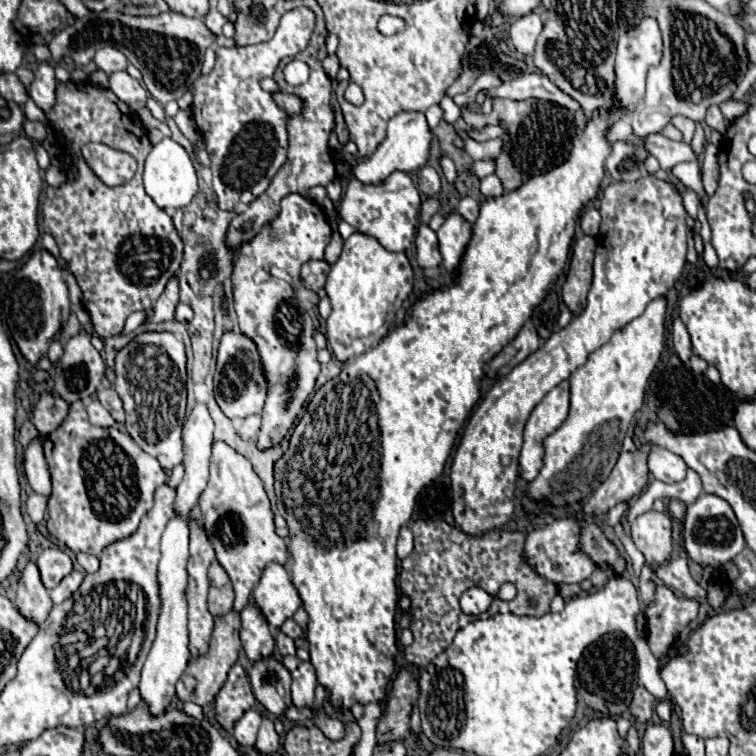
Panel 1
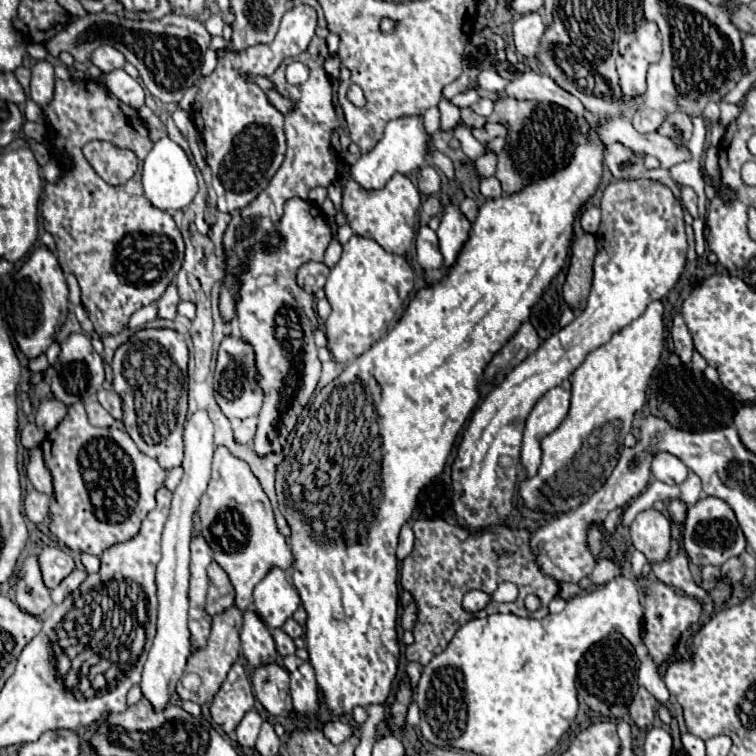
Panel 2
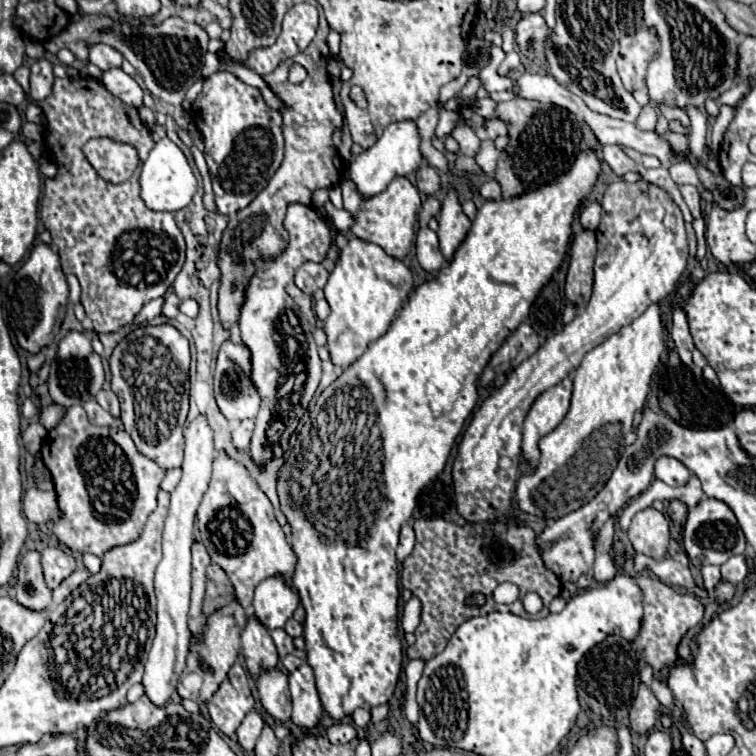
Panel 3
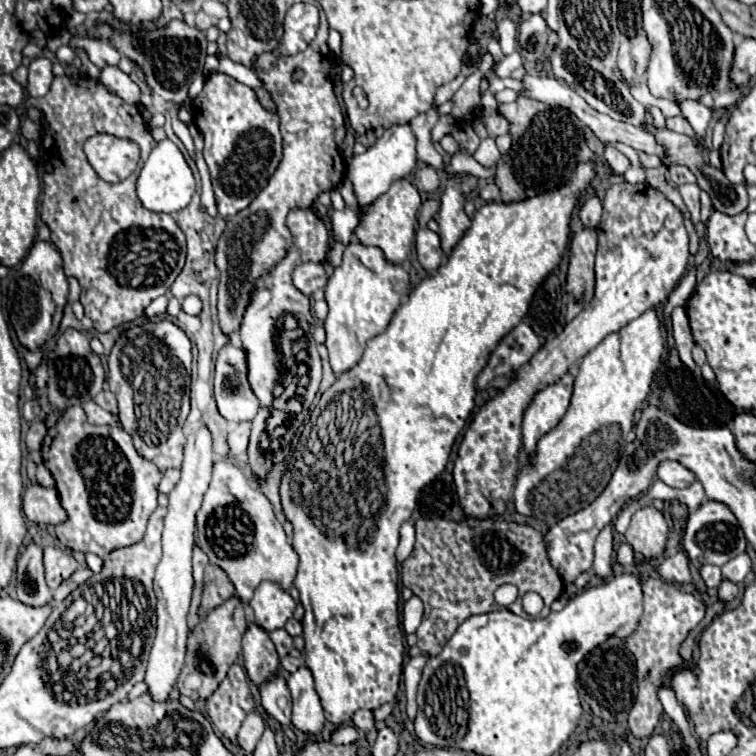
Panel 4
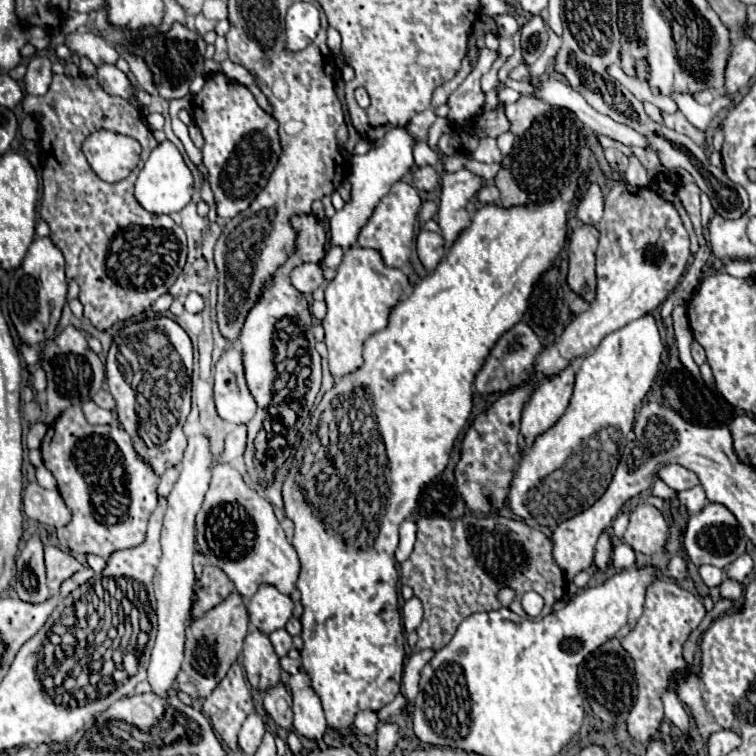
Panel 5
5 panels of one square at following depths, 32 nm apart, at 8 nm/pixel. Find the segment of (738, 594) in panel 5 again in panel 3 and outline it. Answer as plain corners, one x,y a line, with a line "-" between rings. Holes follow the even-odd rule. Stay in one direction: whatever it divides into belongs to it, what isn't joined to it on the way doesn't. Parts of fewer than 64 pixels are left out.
722,580
722,582
716,586
716,600
718,600
718,604
726,604
726,602
730,602
730,600
734,598
734,592
736,592
734,584

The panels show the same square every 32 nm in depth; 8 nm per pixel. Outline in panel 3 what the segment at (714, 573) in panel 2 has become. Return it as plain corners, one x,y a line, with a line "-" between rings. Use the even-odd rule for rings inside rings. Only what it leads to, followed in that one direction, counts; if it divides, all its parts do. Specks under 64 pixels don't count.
704,566
704,568
702,568
702,578
704,578
704,586
706,586
706,590
716,588
718,582
722,580
722,576
720,576
720,568
718,568
718,566

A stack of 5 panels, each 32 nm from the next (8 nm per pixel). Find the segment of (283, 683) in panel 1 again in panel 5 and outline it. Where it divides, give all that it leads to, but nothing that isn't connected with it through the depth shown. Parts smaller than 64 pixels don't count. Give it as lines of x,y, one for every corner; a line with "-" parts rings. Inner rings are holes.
284,684
264,692
264,708
282,730
292,730
292,696
286,692

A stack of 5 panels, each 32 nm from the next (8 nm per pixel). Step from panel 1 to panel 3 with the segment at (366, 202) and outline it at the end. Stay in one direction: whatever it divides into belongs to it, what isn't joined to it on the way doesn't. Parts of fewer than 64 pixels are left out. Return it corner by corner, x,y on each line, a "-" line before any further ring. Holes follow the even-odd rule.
398,176
390,182
390,186
370,200
362,200
356,192
352,180
343,180
340,184
343,198
343,207
354,214
356,224
352,226
352,234
364,242
378,244
388,256
396,260
404,260
410,252
414,238
416,238
416,216
420,208
420,194
416,186
410,184
408,178

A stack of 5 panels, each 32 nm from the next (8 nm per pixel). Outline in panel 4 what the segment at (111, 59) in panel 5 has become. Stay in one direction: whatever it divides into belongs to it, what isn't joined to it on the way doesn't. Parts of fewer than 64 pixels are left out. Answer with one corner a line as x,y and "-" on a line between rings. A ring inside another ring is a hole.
72,36
70,40
70,48
74,50
84,50
88,54
88,58
98,66
98,68
104,68
108,64
118,64
120,60
120,52
108,44
106,40
96,40
96,38
90,38
90,36

